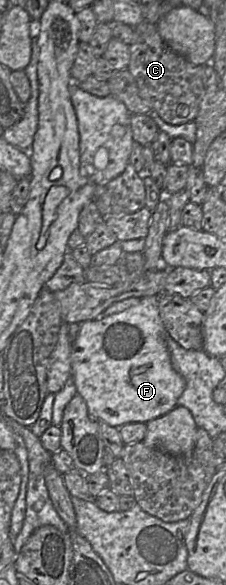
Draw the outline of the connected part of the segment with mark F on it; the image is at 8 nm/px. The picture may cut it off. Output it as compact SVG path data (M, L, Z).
M159 296L143 297L138 305L122 312L78 324L79 333L71 351L71 376L77 394L85 400L88 413L93 419L120 428L131 422L147 423L177 406L186 388L186 381L171 363L166 342L167 332L160 316Z

